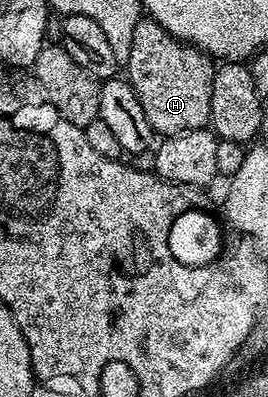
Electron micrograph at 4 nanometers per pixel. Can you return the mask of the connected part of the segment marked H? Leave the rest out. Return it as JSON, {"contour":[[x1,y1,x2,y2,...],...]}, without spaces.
{"contour":[[141,17,140,23,134,28,134,44,130,44,126,69,128,83,134,88,138,104,142,104,142,112,146,112,146,120,150,120,157,135,189,134,195,130,205,129,211,123,210,96,217,72,213,59,197,46,189,46,170,32,166,32,166,28,162,28,162,24,158,24,153,18]]}

